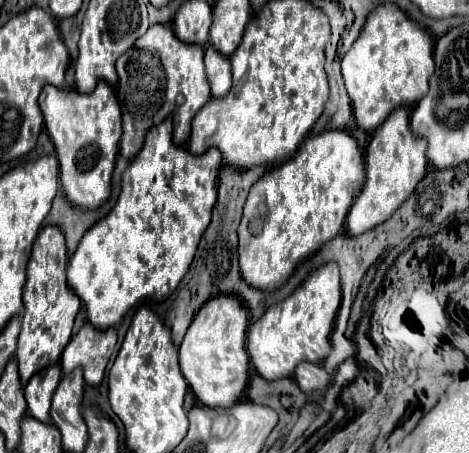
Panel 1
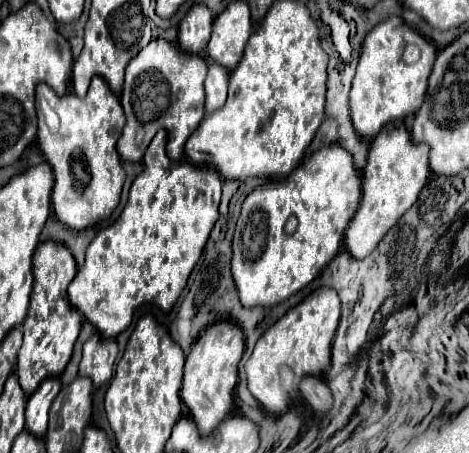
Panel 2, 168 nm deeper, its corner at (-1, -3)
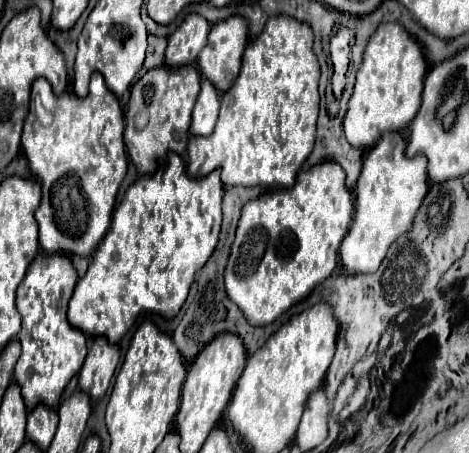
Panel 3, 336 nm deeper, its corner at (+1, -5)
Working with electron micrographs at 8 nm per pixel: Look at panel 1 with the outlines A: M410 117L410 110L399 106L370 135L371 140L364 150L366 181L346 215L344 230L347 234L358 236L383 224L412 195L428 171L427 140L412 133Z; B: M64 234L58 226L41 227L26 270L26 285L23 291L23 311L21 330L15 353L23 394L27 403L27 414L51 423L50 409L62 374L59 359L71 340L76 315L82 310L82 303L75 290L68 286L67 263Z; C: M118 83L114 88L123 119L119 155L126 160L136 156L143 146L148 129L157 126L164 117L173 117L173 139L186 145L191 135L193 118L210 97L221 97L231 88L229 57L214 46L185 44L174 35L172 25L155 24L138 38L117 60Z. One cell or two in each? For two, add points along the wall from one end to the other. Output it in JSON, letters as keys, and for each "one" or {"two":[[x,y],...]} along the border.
{"A":"one","B":{"two":[[58,363],[56,362],[39,369],[24,385]]},"C":{"two":[[205,47],[203,54],[204,71],[212,96]]}}

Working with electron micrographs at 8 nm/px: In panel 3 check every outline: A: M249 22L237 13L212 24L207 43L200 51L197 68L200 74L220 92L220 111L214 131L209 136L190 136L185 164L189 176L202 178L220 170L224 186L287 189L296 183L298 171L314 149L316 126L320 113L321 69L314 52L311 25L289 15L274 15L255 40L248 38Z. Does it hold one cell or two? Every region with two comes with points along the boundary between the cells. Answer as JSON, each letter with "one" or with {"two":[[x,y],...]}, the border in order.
{"A":{"two":[[249,40],[242,54],[238,74],[231,86],[220,94]]}}

